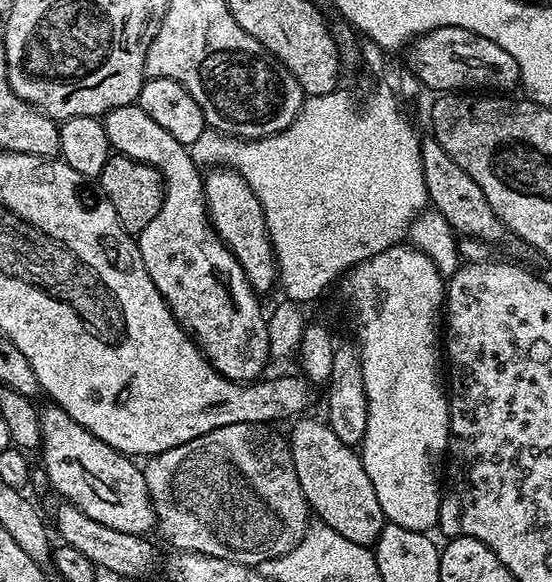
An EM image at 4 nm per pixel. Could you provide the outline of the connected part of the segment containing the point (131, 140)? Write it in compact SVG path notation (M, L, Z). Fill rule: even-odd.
M132 103L109 111L102 124L117 154L154 167L166 184L160 213L136 237L152 285L160 289L178 324L221 375L233 383L261 380L266 362L272 359L268 315L262 312L259 292L248 281L240 261L222 244L210 224L204 175L190 155L189 146L176 141L168 129L156 125L142 107Z

